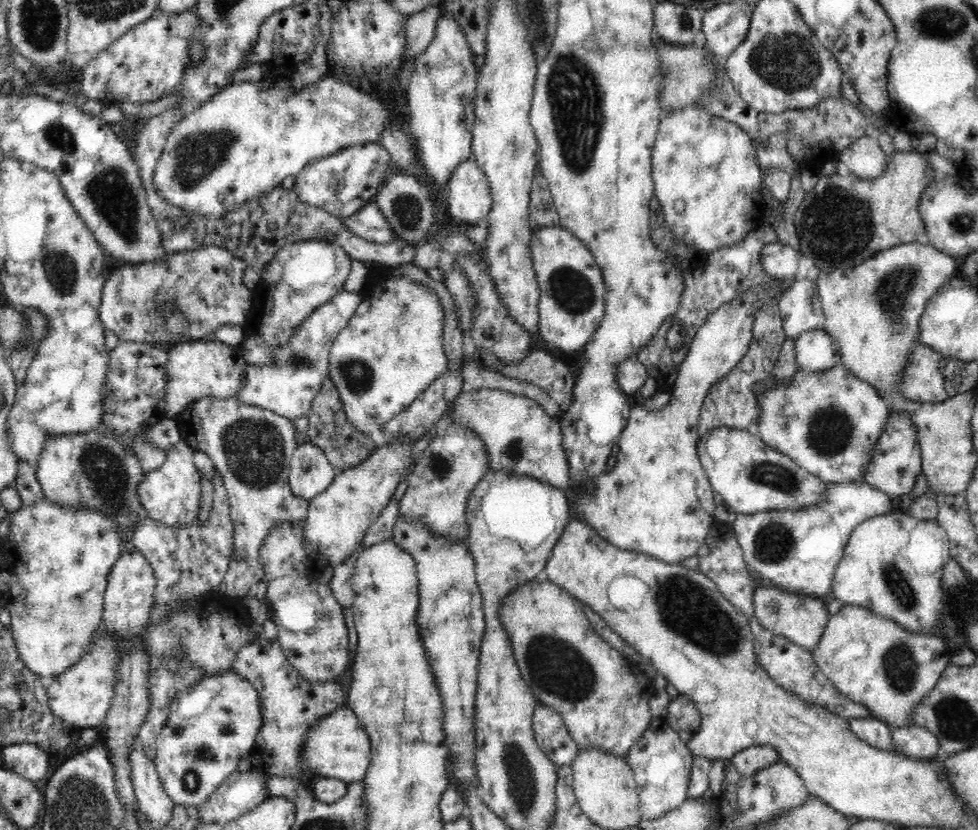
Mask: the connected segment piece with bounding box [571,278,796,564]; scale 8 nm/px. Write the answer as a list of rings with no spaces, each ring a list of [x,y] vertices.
[[[794,278],[774,279],[772,285],[746,292],[744,296],[738,296],[736,300],[718,308],[708,317],[696,331],[687,356],[680,365],[677,380],[671,390],[671,401],[653,411],[643,406],[634,407],[630,411],[628,424],[616,444],[616,454],[611,466],[593,480],[594,488],[580,489],[575,494],[571,505],[576,518],[586,520],[586,524],[615,547],[639,552],[656,560],[664,560],[668,564],[681,564],[682,560],[697,554],[710,532],[710,526],[716,522],[713,488],[697,455],[699,416],[704,409],[705,396],[712,384],[732,372],[731,370],[746,354],[751,344],[756,312],[762,306],[766,306],[770,299],[779,300],[783,292],[794,282]]]

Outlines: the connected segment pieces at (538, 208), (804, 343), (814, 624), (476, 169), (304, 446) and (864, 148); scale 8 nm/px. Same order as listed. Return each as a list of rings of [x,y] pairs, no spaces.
[[[539,164],[535,166],[529,216],[536,226],[552,228],[560,224],[558,211],[554,207],[554,201],[550,194],[548,183],[544,175],[542,175],[542,171],[540,171]]]
[[[825,329],[802,332],[794,350],[796,364],[807,372],[822,374],[841,363],[838,343]]]
[[[759,582],[753,594],[753,612],[758,622],[773,633],[813,651],[829,623],[827,605],[814,596],[791,593],[772,584]]]
[[[473,155],[454,170],[447,190],[446,201],[455,224],[475,226],[486,220],[493,201],[491,186]]]
[[[304,439],[296,447],[289,465],[291,491],[308,501],[326,490],[338,472],[318,445]]]
[[[862,136],[838,155],[850,172],[862,179],[878,178],[888,164],[888,157],[874,136]]]

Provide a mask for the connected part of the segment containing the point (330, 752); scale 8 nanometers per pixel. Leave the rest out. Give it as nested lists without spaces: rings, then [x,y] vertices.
[[[348,706],[334,709],[328,716],[323,716],[314,725],[314,730],[308,732],[306,742],[302,746],[302,759],[304,759],[304,769],[314,777],[330,777],[342,780],[346,784],[352,782],[362,782],[366,776],[370,762],[372,762],[372,744],[368,733],[364,731],[356,713]]]

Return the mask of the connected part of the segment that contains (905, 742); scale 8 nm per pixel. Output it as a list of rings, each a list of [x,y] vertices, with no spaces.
[[[916,725],[895,729],[892,731],[892,741],[899,753],[916,759],[934,758],[940,750],[938,739],[926,728]]]

